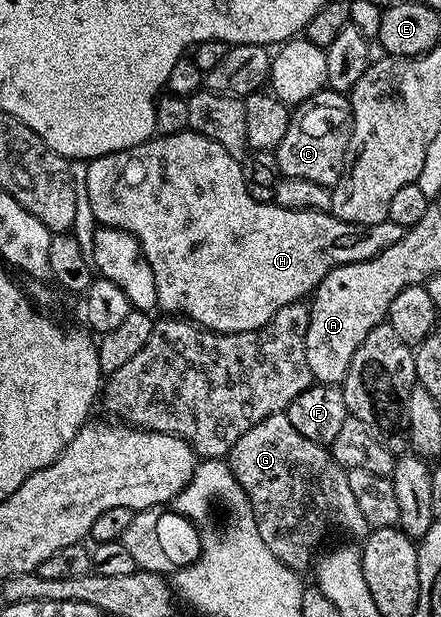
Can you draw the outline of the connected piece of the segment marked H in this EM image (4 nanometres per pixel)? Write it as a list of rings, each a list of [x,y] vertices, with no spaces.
[[[180,131],[174,135],[157,135],[145,143],[135,145],[131,149],[116,151],[110,155],[104,155],[98,159],[88,160],[87,169],[87,198],[91,205],[91,213],[96,222],[102,227],[114,227],[120,231],[131,233],[136,237],[141,247],[141,256],[151,265],[151,273],[155,273],[155,293],[157,294],[157,306],[162,312],[176,313],[178,316],[191,319],[208,331],[222,331],[222,333],[239,333],[240,331],[254,331],[271,317],[279,309],[283,309],[292,303],[300,303],[306,297],[312,296],[317,286],[331,273],[331,269],[362,263],[368,259],[376,259],[383,249],[391,249],[395,241],[405,236],[406,228],[395,225],[390,219],[379,221],[375,225],[355,225],[351,221],[336,219],[329,211],[300,211],[299,209],[287,209],[278,203],[260,203],[247,193],[247,185],[243,185],[243,169],[240,162],[223,145],[203,137],[197,131]]]

